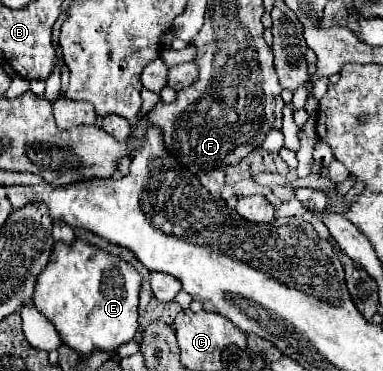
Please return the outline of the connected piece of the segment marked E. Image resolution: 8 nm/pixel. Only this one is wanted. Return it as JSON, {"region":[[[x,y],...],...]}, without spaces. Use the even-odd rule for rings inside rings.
{"region":[[[73,240],[71,246],[61,248],[59,254],[57,254],[57,244],[63,242],[55,242],[53,256],[49,258],[45,272],[37,276],[35,294],[33,294],[35,308],[57,328],[63,342],[71,348],[77,348],[77,352],[93,352],[93,348],[117,350],[121,344],[133,340],[139,330],[137,304],[139,304],[139,290],[141,290],[141,274],[129,262],[107,254],[101,248],[91,246],[89,242]]]}

